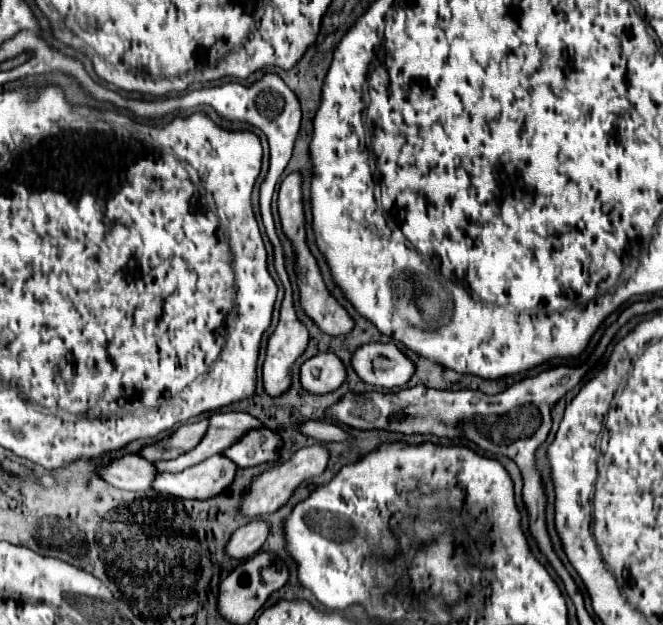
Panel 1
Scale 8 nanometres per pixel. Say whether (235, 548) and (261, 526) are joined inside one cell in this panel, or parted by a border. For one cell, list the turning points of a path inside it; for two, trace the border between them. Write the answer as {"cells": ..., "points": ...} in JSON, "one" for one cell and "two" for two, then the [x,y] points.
{"cells":"one","points":[[247,537]]}

